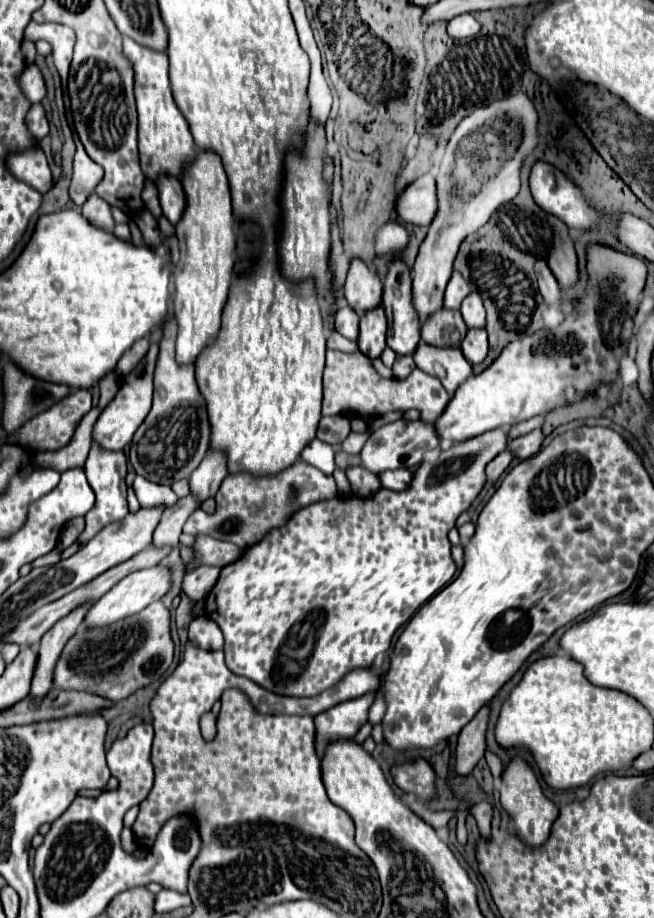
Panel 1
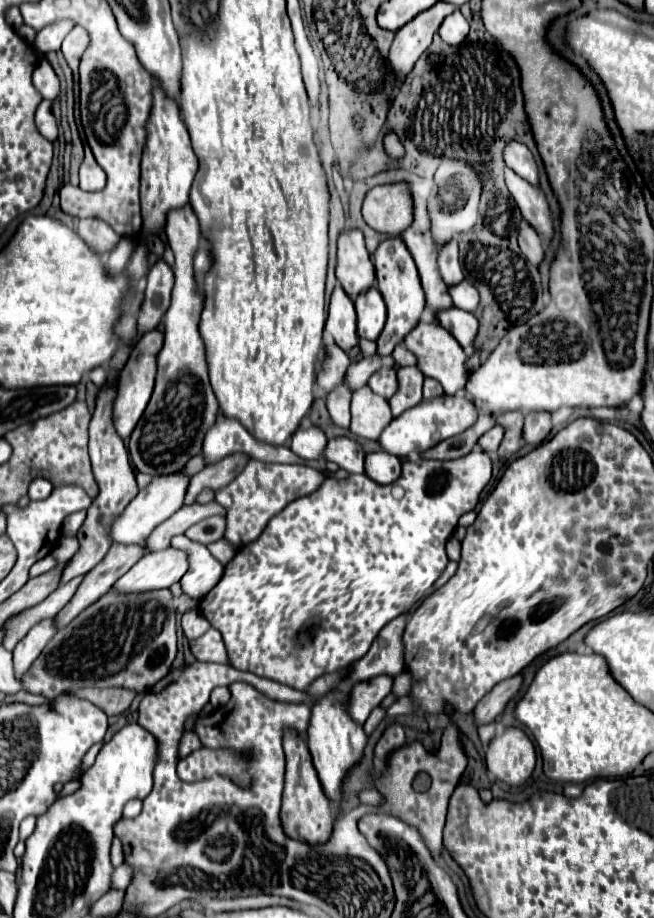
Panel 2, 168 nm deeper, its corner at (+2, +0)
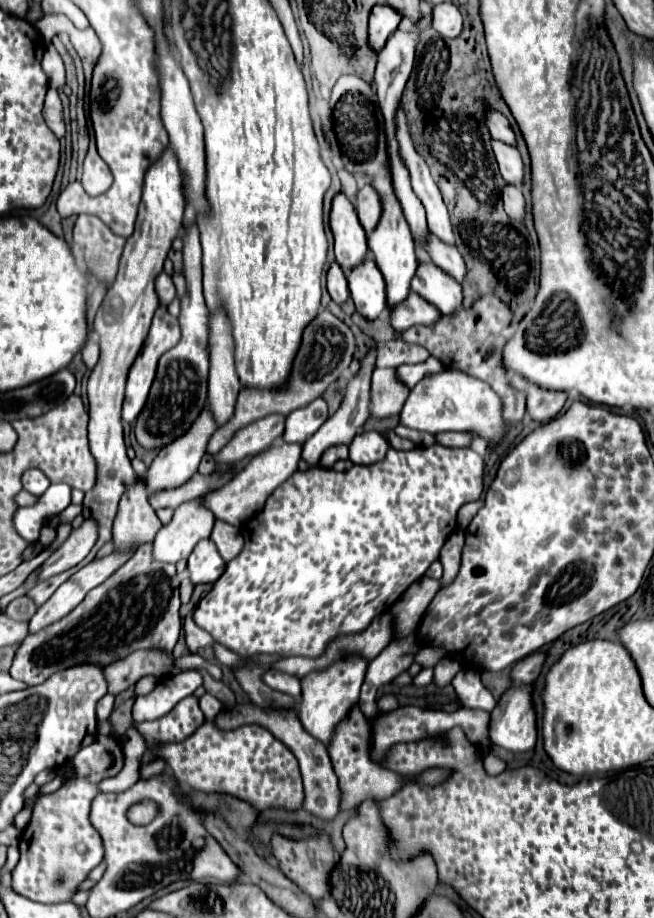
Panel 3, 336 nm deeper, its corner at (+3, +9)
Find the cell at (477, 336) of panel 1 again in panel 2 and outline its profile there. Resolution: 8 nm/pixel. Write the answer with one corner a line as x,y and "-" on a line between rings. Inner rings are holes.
457,306
453,308
447,308
445,312
437,312
437,322
449,330
455,340
463,346
463,348
469,348
473,346
475,342
475,336
477,336
477,328
479,328
479,322
477,318
471,314
471,312
465,312

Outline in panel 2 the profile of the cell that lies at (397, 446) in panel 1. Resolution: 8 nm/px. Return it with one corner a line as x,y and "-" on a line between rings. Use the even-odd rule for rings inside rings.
443,394
439,398
421,400
413,408
405,410
381,434
381,438
379,438
381,448
385,452
389,452
389,454
405,458
407,454
411,454
415,450
417,452
425,452
425,450
433,448
435,444
439,444
439,442
443,442
443,440
447,440
451,436
457,436
457,434
465,432
469,426
473,426
477,422
479,408
477,408
477,404
471,398
467,398
465,394
455,394
451,406
447,406
445,400
447,400
447,394

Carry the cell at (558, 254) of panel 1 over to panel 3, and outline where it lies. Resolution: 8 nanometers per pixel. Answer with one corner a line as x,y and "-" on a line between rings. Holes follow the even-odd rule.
492,141
492,149
494,149
494,155
496,155
504,181
508,185
520,187
520,183
524,181
524,163
522,163
522,157
516,151
516,147
504,145
500,141

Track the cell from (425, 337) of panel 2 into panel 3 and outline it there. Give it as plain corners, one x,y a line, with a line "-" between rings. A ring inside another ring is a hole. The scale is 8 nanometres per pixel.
410,293
404,303
400,303
392,313
390,313
390,323
392,327
402,333
414,325
432,325
438,323
440,311
426,303
420,295

